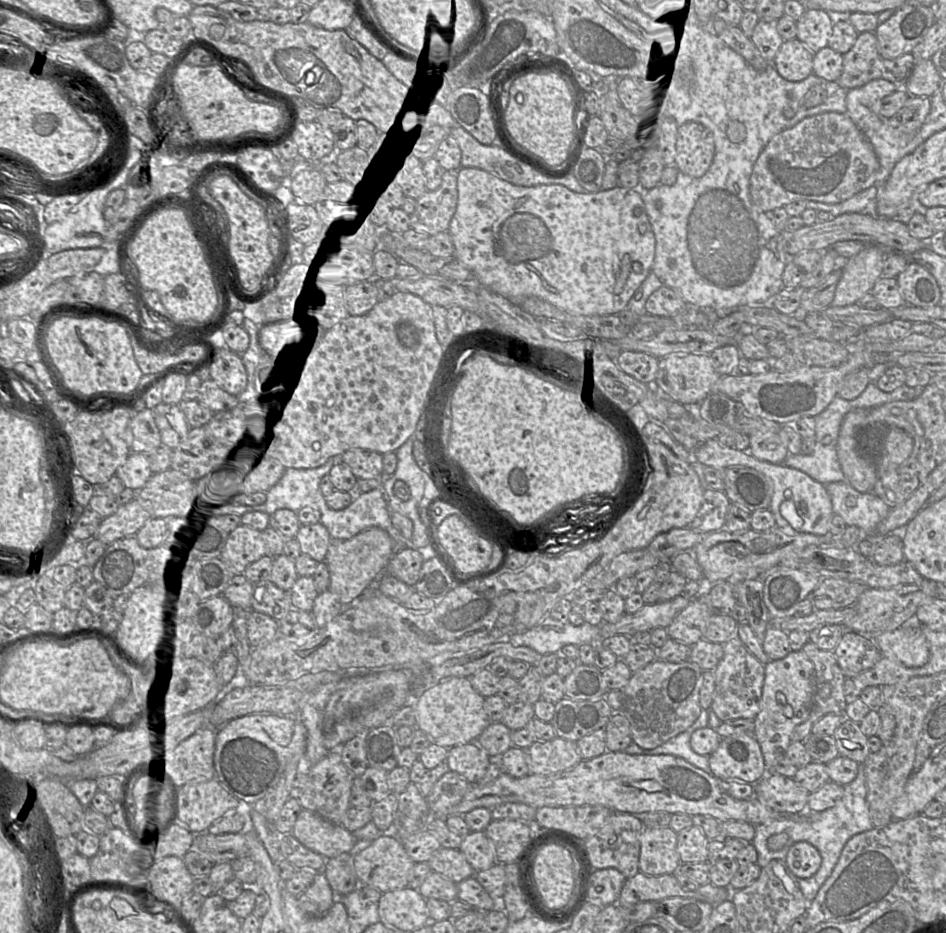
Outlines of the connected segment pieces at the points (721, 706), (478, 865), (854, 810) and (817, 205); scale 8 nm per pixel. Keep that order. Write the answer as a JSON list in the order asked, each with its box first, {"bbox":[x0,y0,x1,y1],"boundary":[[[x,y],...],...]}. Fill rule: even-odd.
[{"bbox":[710,636,765,724],"boundary":[[[738,636],[725,642],[723,649],[724,657],[714,670],[716,691],[710,710],[719,724],[737,719],[754,720],[761,709],[765,665],[750,653]]]},{"bbox":[459,832,496,872],"boundary":[[[484,832],[469,833],[463,838],[459,851],[475,872],[487,870],[496,863],[494,845]]]},{"bbox":[751,765,874,903],"boundary":[[[863,765],[859,766],[856,778],[844,787],[844,794],[837,804],[820,813],[803,813],[799,816],[784,816],[775,819],[773,822],[765,822],[755,825],[756,835],[751,844],[758,852],[757,864],[762,868],[772,860],[784,860],[791,848],[797,842],[808,842],[813,845],[822,857],[819,870],[810,878],[798,879],[799,887],[807,901],[810,903],[816,897],[819,889],[831,875],[841,852],[847,841],[856,834],[869,831],[874,828],[870,817],[869,806],[867,803],[866,776]],[[786,833],[789,840],[786,845],[778,851],[771,851],[767,846],[768,838],[774,834]]]},{"bbox":[806,185,879,217],"boundary":[[[874,185],[838,204],[826,204],[817,201],[806,201],[806,205],[808,209],[825,211],[830,213],[834,217],[846,213],[862,213],[866,211],[873,212],[873,204],[878,195],[878,190],[879,185]]]}]

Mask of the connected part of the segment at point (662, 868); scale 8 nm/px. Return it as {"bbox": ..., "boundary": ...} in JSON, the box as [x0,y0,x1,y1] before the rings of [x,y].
{"bbox":[639,826,682,876],"boundary":[[[644,826],[639,871],[651,876],[673,874],[682,864],[677,843],[678,833],[670,827]]]}

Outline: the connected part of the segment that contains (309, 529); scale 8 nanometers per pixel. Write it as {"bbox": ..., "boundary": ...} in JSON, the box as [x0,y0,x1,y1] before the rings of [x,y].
{"bbox":[295,523,332,562],"boundary":[[[322,523],[301,525],[295,538],[303,554],[309,555],[317,562],[325,561],[332,538]]]}

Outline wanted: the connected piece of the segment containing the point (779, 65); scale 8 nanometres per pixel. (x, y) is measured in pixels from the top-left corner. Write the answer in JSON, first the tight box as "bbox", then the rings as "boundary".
{"bbox":[773,39,814,82],"boundary":[[[798,39],[784,41],[773,66],[780,76],[790,82],[800,82],[813,74],[814,53]]]}

